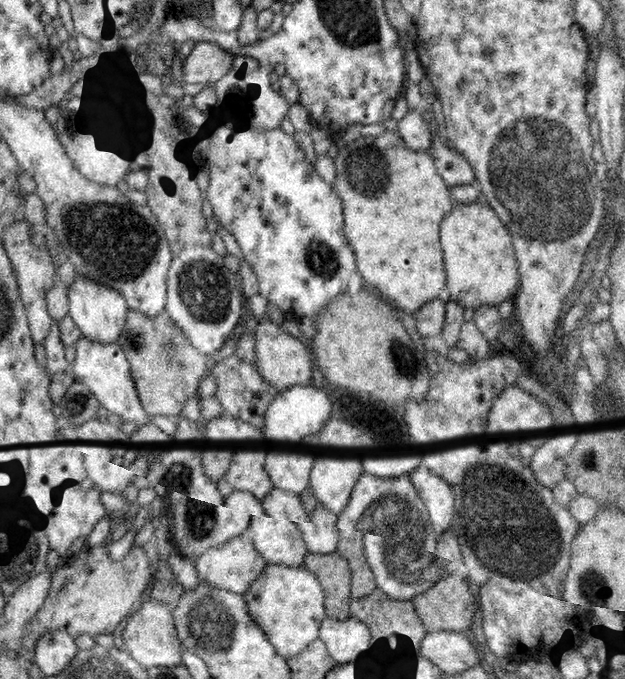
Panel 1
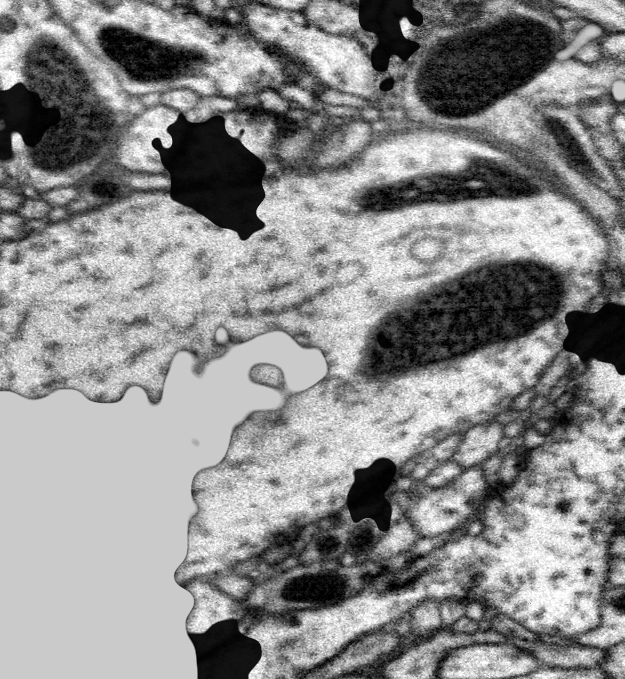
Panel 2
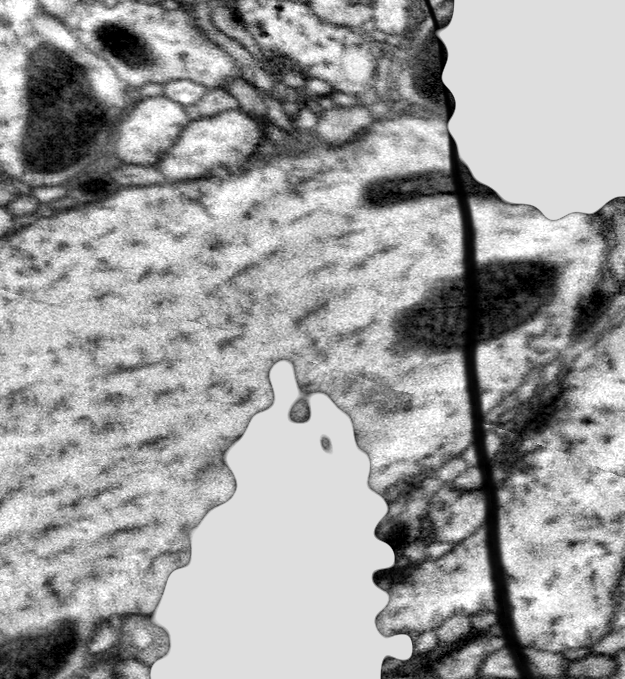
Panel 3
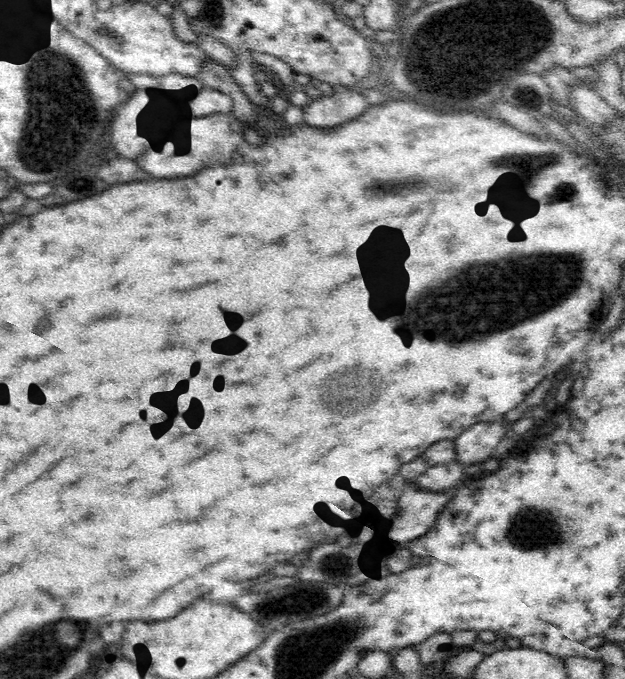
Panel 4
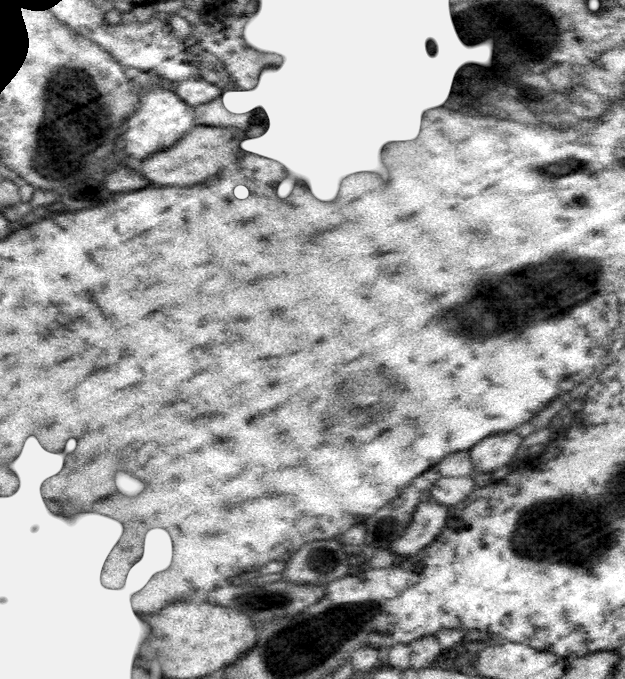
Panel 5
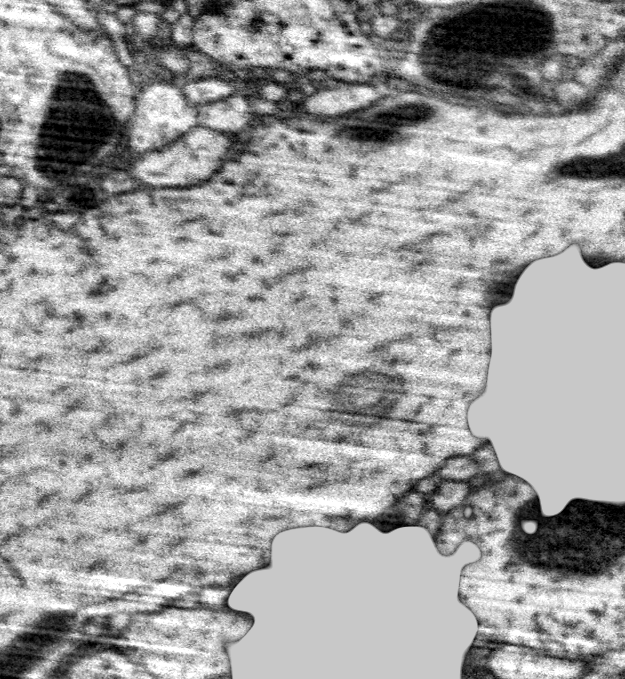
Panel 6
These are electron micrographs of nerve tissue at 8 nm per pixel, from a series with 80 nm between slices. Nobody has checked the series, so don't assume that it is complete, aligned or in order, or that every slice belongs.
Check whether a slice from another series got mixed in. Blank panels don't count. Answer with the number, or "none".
1

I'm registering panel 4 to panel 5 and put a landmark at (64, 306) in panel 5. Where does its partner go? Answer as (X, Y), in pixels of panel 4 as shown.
(53, 299)

